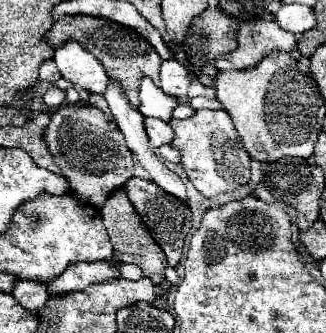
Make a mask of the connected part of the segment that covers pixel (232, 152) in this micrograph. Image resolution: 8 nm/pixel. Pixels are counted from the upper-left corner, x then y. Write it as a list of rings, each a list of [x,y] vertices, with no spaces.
[[[217,109],[217,111],[195,111],[191,117],[179,121],[171,119],[169,125],[175,131],[175,139],[171,147],[179,149],[181,153],[181,167],[185,169],[189,181],[195,185],[199,193],[207,199],[219,193],[233,193],[249,183],[251,177],[251,157],[243,149],[239,133],[231,121],[231,117]]]

